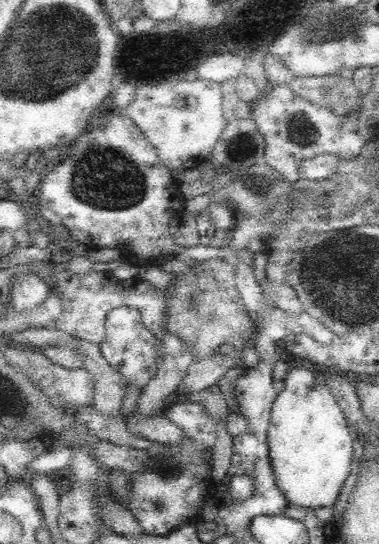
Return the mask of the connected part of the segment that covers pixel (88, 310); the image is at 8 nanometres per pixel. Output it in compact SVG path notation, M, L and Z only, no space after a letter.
M68 268L60 272L56 280L56 294L64 302L64 312L56 320L56 330L62 330L74 338L80 338L90 344L102 344L106 342L106 318L116 308L136 308L142 316L142 324L152 334L166 332L166 318L168 318L168 292L154 288L150 282L140 278L130 280L118 280L112 276L112 272L88 272L88 274L72 274Z

